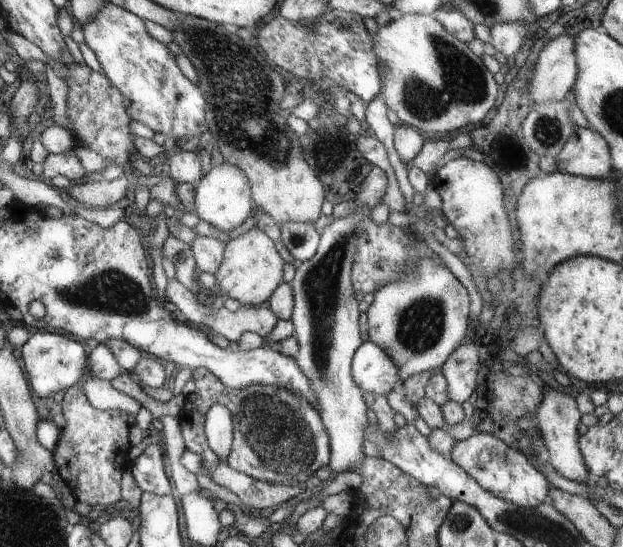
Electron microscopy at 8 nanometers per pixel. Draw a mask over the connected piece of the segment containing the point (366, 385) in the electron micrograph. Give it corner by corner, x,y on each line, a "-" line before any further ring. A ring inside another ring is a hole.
369,341
356,351
352,376
363,391
387,396
399,388
400,367
380,344

